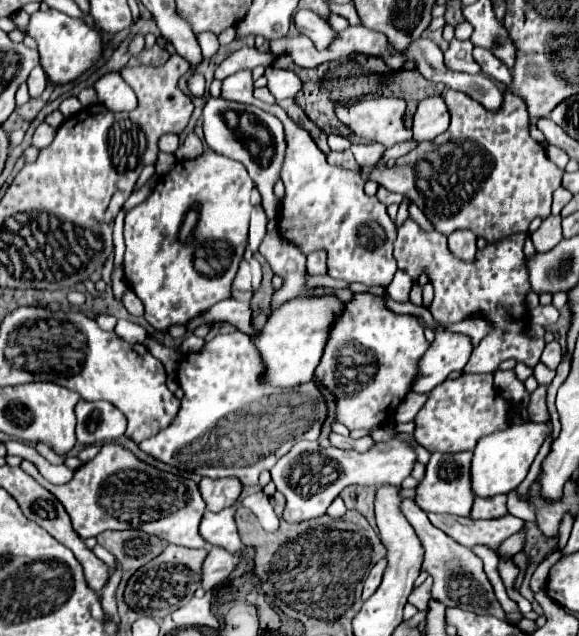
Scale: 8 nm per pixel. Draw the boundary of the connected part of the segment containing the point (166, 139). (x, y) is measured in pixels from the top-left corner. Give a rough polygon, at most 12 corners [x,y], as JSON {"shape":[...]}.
{"shape":[[165,134],[159,140],[161,152],[175,152],[179,138],[175,134]]}

